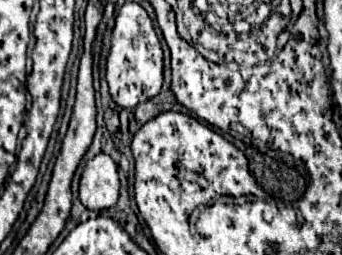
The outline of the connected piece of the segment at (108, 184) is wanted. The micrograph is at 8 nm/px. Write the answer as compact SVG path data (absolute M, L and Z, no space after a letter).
M100 152L86 162L80 178L80 200L88 210L112 208L118 200L120 180L116 162Z

